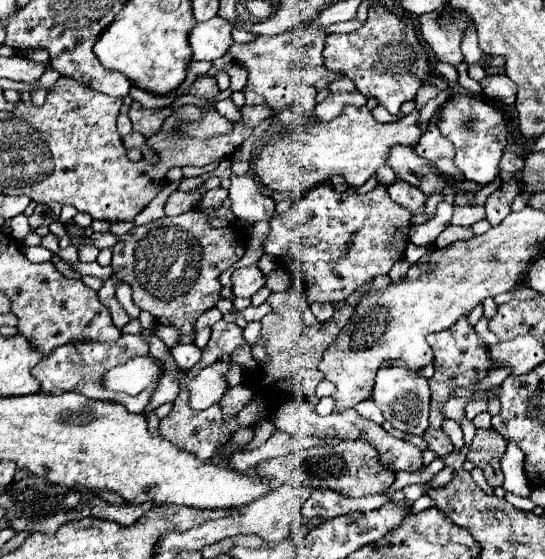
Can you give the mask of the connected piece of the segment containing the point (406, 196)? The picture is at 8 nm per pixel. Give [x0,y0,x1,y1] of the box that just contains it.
[388,180,426,212]

